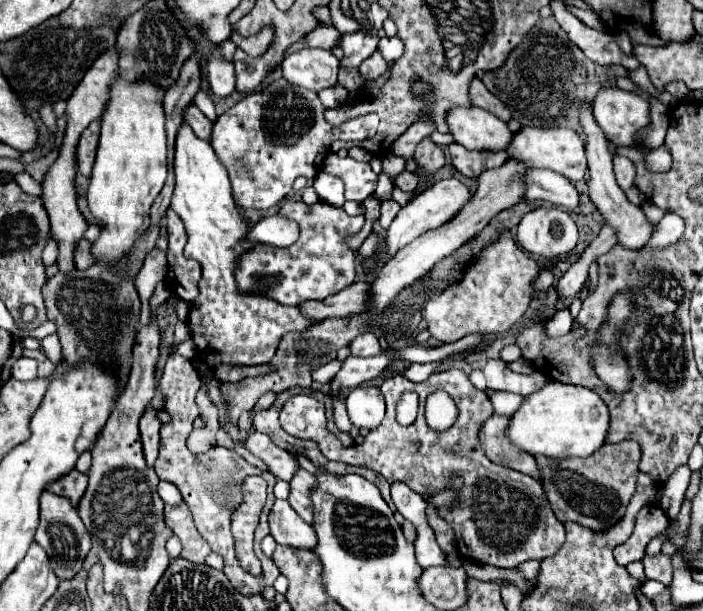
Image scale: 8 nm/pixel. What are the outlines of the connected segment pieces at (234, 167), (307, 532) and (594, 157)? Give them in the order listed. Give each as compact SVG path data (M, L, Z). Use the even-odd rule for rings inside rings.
M285 79L275 81L273 93L249 93L229 111L217 117L213 127L213 149L227 167L233 199L243 209L269 209L277 205L293 189L297 177L313 179L335 139L363 141L377 133L379 117L375 113L351 119L341 127L333 127L323 117L323 105L315 91L295 87Z
M277 499L269 511L269 527L271 535L275 537L277 543L281 545L291 545L291 547L303 547L311 549L315 547L315 531L309 523L303 523L291 507L287 507L287 501Z
M583 101L579 105L579 123L583 127L585 133L585 153L587 153L587 163L589 163L589 171L591 171L591 181L589 181L589 197L595 203L595 207L599 209L603 223L613 227L617 233L617 243L625 249L641 249L647 239L651 237L653 225L645 219L641 207L629 203L629 199L625 197L623 189L617 185L615 175L613 175L613 163L611 163L611 151L607 147L607 139L601 131L601 127L597 125L597 121L593 119L593 111L591 105L587 101Z

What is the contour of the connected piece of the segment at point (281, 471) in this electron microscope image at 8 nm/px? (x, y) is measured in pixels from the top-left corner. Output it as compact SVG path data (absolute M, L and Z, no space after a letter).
M249 433L249 437L243 439L241 445L249 453L259 457L277 479L283 479L283 481L291 479L291 475L295 473L295 467L299 467L299 463L291 457L291 453L277 447L265 433Z

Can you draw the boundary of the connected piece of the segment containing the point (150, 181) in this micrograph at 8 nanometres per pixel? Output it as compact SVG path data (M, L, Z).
M121 75L115 77L109 89L109 99L101 115L99 151L87 193L91 213L103 225L103 233L91 249L97 261L115 263L149 227L149 207L167 179L163 95L165 89L155 81L127 81Z

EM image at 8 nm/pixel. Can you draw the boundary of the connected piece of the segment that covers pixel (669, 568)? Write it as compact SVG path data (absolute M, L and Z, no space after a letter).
M657 553L657 555L645 555L641 559L643 567L645 567L645 575L647 579L657 579L665 585L671 583L673 579L673 565L671 565L671 557L665 553Z

